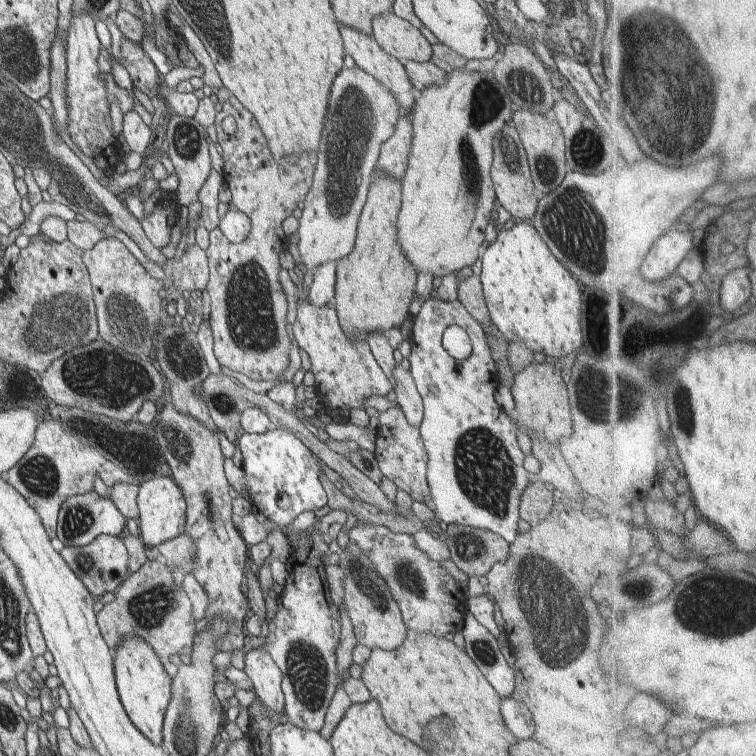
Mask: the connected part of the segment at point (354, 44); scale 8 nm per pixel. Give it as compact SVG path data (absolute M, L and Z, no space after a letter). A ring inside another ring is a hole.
M344 24L337 25L346 53L352 56L358 67L392 92L403 113L409 113L415 104L414 87L410 84L402 62L384 52L373 36Z

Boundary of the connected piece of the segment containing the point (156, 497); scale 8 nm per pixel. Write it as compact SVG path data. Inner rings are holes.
M156 475L146 482L139 483L137 505L139 508L138 525L141 540L146 547L160 546L184 533L186 528L187 504L182 490L178 488L175 479L168 476Z

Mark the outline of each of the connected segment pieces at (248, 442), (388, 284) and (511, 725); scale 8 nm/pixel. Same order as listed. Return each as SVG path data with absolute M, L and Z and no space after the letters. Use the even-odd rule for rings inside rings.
M281 427L260 434L242 432L239 435L237 445L239 448L237 460L239 465L243 467L246 476L246 488L248 488L250 500L260 510L260 514L264 514L267 519L272 520L280 527L286 526L294 522L294 519L302 512L312 512L312 510L322 508L326 504L326 491L320 481L320 474L324 472L319 463L322 460L312 453L294 433ZM282 494L286 494L290 498L288 508L278 506L278 495L282 496Z
M378 170L358 221L355 246L348 256L337 261L335 310L344 334L356 336L358 341L370 332L386 335L390 328L400 327L409 316L408 308L415 296L418 272L400 248L396 234L400 196L402 180L384 176Z
M513 696L501 697L501 714L508 730L517 740L533 737L535 721L532 720L532 712L524 702Z

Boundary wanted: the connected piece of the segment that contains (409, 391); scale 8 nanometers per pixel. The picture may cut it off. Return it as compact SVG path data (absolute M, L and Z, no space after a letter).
M396 364L394 372L392 372L392 381L394 381L393 390L398 406L402 409L407 422L418 428L421 425L424 410L411 372L402 364Z

